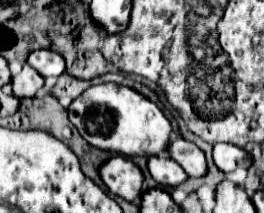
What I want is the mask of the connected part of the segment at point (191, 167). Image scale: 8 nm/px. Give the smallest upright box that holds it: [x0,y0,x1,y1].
[168,139,208,177]

